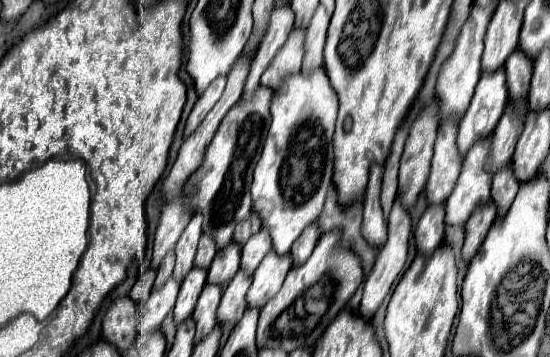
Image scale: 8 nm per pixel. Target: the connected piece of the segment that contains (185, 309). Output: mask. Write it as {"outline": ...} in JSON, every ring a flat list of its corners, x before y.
{"outline":[[194,267,186,279,182,281,182,287,180,287,180,293,178,293,178,301,176,301,176,307,174,307,174,321,176,323,182,323,182,319,190,317,192,311,194,311,194,305,200,297,200,291,206,283,206,269,200,269,200,267]]}

